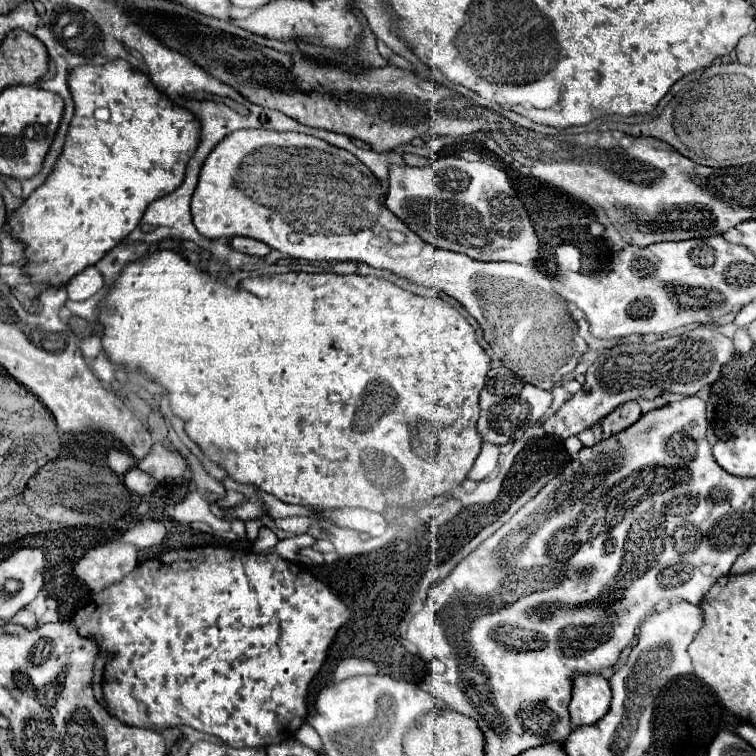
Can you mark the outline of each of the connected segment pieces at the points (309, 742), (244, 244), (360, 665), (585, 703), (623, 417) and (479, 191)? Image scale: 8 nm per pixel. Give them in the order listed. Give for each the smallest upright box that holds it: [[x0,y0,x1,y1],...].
[[296,723,322,751],[230,237,272,257],[334,659,378,681],[570,673,612,727],[600,401,642,437],[386,157,538,265]]

